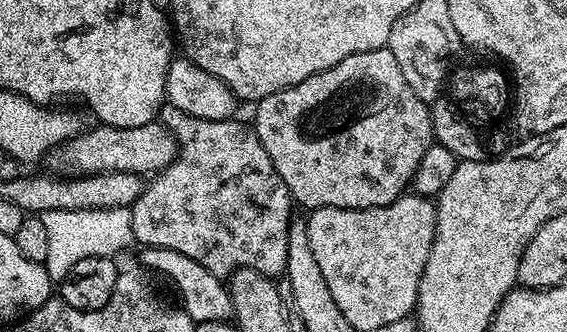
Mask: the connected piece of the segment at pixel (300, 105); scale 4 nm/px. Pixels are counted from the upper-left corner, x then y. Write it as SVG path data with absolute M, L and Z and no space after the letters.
M386 47L345 57L345 61L305 77L297 85L269 93L269 97L258 100L254 107L253 130L261 145L265 145L265 153L269 153L292 200L306 209L387 207L410 188L413 173L435 137L430 106L409 89L397 57Z

